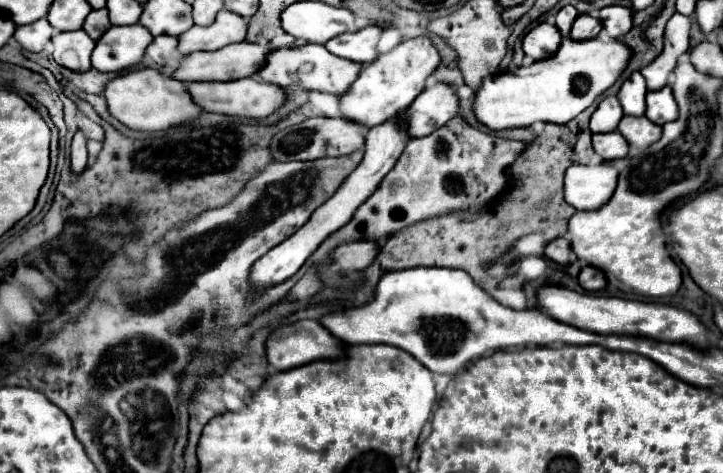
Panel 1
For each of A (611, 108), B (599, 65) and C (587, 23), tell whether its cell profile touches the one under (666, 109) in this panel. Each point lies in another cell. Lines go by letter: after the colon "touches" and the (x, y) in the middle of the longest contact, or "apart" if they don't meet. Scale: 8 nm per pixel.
A: apart
B: apart
C: apart

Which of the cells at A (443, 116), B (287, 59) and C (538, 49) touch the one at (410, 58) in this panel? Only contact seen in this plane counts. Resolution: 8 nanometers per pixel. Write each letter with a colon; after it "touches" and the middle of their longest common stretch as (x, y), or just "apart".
A: touches (414, 99)
B: touches (353, 82)
C: apart

